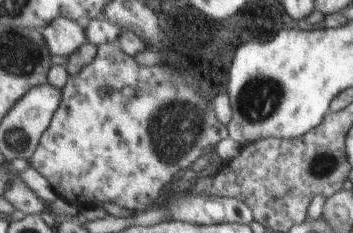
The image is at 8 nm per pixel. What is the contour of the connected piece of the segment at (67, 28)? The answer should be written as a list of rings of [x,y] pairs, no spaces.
[[[64,17],[55,18],[39,31],[46,41],[48,50],[54,56],[73,56],[80,53],[88,43],[82,26],[75,20]]]

